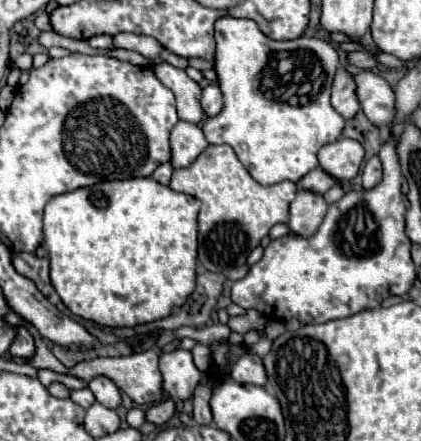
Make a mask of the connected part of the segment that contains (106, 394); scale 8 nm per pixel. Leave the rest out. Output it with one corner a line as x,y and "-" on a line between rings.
93,377
89,383
89,389
93,391
93,395
97,397
97,401
109,409
115,409
121,405
121,393
117,389
117,385
109,379
109,377

